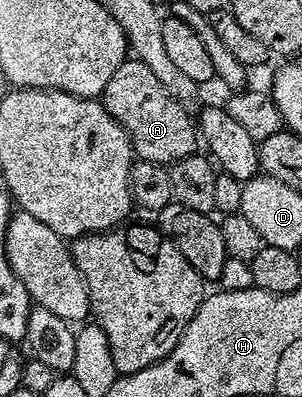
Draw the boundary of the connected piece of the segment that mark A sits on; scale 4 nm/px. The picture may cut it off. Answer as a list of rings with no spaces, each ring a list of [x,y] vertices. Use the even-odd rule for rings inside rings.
[[[136,59],[123,62],[119,71],[111,75],[99,100],[107,112],[125,128],[134,154],[140,160],[169,167],[198,152],[199,130],[190,110],[169,94],[167,87],[155,79],[154,73],[143,62]]]

